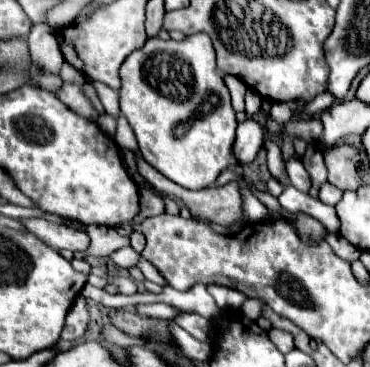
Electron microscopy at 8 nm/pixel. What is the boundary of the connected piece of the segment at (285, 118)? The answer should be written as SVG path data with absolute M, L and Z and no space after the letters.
M273 101L270 116L280 125L285 125L292 117L292 108L286 102Z

